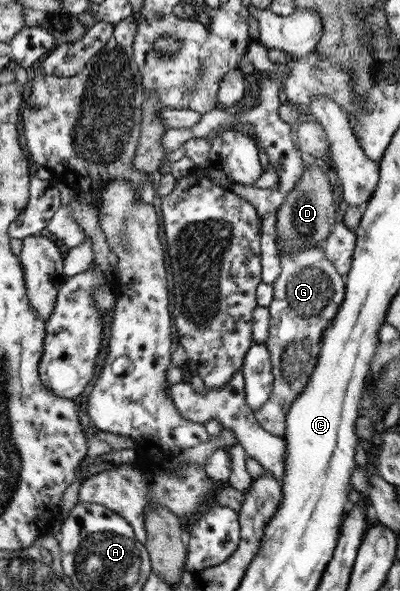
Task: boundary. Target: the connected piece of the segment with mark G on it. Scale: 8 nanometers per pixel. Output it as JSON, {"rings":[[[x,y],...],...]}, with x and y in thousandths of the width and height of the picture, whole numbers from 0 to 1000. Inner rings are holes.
{"rings":[[[805,416],[743,420],[725,431],[700,431],[705,460],[678,481],[683,504],[673,516],[673,563],[663,584],[683,616],[683,662],[673,679],[630,697],[660,728],[705,741],[715,699],[763,658],[800,596],[808,562],[863,508],[863,472],[815,437]]]}

